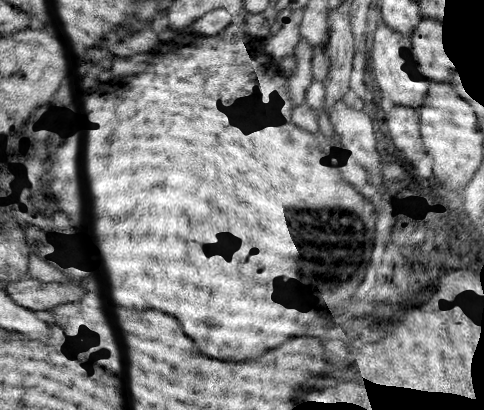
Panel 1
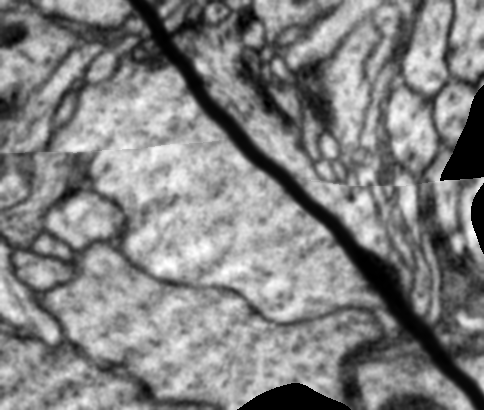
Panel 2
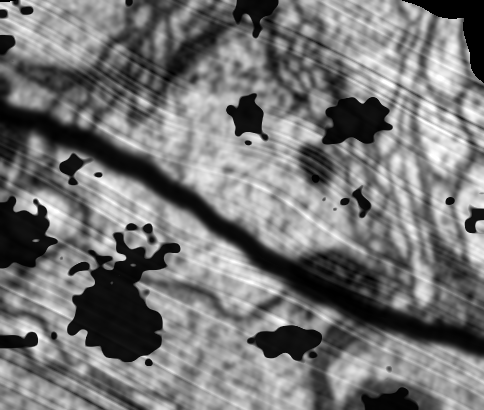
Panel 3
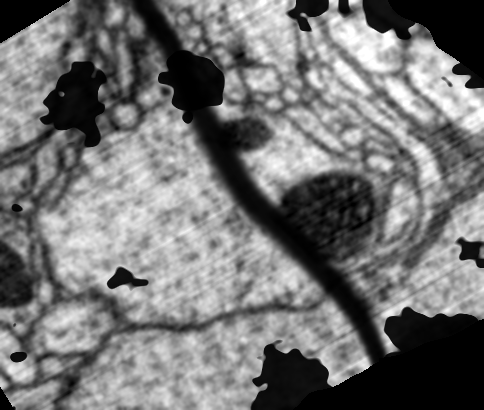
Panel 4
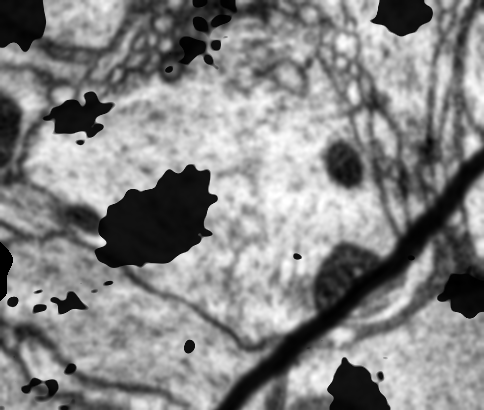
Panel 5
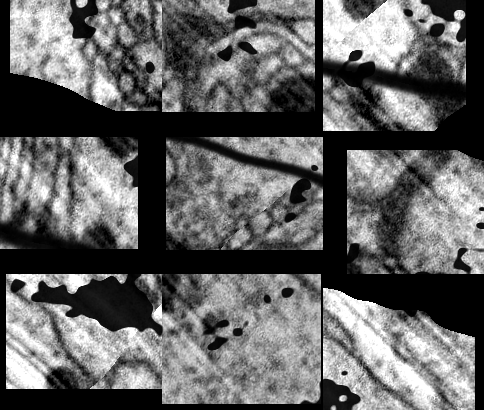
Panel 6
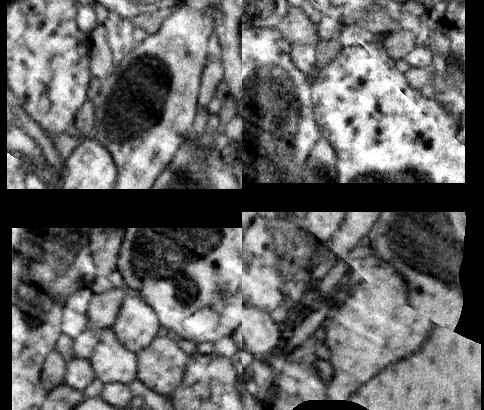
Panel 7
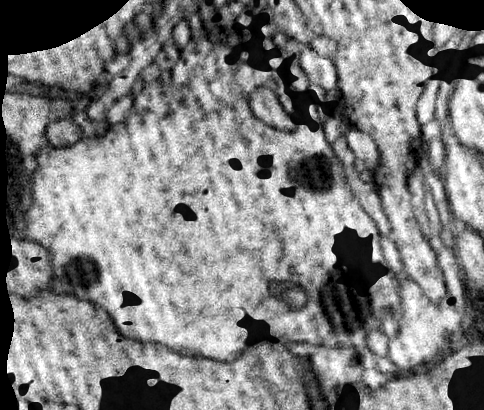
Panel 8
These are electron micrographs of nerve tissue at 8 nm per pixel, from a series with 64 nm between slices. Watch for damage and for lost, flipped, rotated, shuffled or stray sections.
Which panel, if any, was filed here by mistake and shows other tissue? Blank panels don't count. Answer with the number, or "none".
7

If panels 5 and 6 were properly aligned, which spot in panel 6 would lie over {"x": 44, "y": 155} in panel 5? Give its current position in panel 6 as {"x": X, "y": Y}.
{"x": 381, "y": 47}

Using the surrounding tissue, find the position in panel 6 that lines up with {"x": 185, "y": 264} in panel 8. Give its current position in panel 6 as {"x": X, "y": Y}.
{"x": 280, "y": 377}

